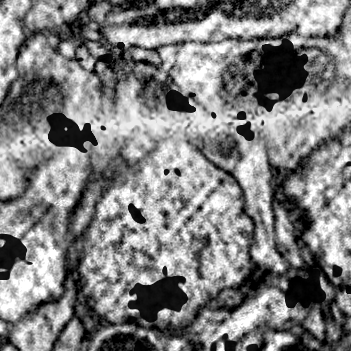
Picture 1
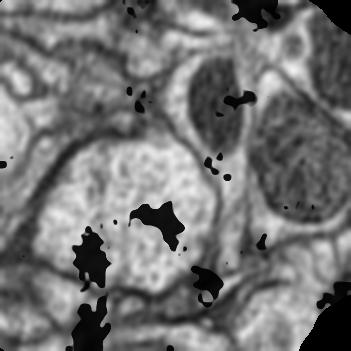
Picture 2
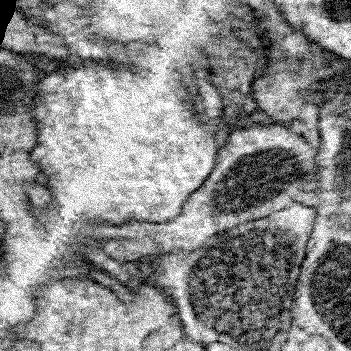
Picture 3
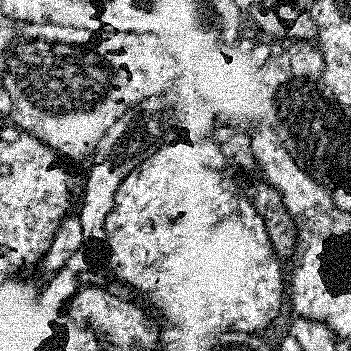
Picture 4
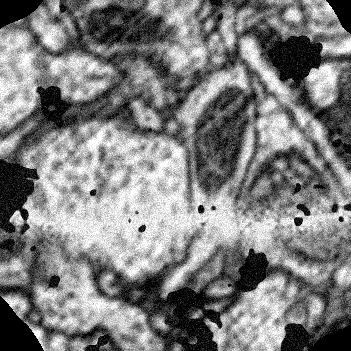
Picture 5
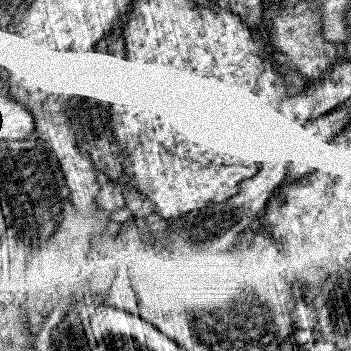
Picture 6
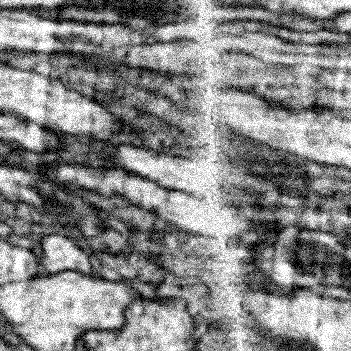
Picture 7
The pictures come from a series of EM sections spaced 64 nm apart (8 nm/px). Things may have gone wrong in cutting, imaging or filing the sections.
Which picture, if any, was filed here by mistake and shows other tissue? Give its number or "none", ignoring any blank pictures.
7

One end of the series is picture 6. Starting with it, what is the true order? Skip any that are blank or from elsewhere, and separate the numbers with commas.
6, 4, 1, 5, 3, 2

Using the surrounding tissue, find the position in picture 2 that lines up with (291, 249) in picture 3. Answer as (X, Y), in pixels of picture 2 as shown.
(293, 106)

